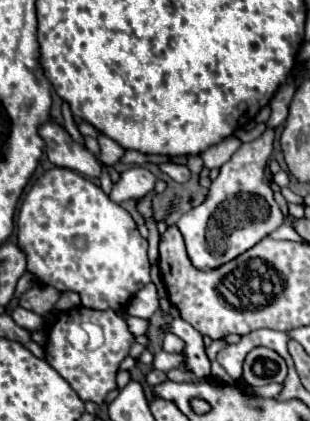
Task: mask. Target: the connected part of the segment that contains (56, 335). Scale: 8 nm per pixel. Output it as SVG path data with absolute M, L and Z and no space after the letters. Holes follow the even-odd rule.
M77 307L71 311L59 313L57 321L51 327L47 327L47 333L49 333L49 343L45 349L47 363L75 389L75 393L83 401L93 401L93 403L101 405L105 401L107 393L115 389L117 367L127 357L129 347L133 345L133 335L127 331L125 319L119 317L115 311L93 311L93 309ZM83 323L95 323L103 329L105 343L99 349L95 349L95 351L87 349L89 339L81 327Z

